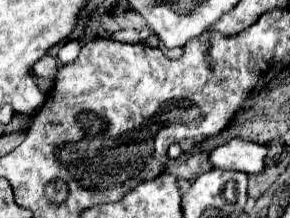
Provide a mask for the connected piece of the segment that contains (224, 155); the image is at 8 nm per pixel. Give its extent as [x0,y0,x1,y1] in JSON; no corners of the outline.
[209,139,269,173]

